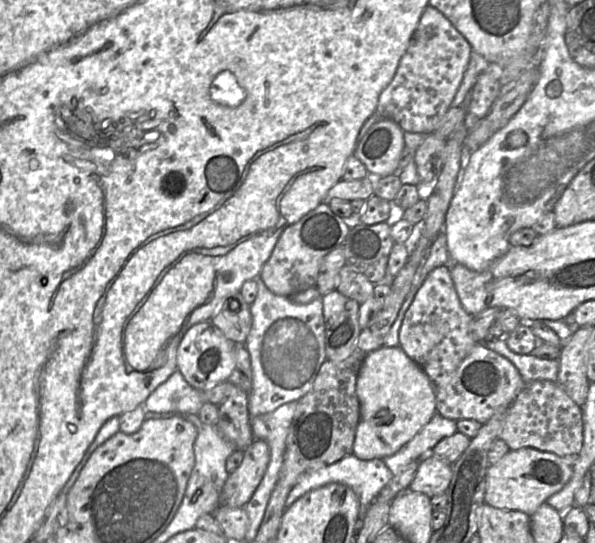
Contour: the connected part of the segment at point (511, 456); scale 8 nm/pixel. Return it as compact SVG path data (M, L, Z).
M530 447L510 450L487 469L484 503L497 509L520 511L531 517L541 504L567 484L572 472L572 467L554 453Z

